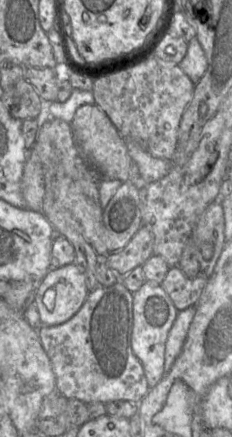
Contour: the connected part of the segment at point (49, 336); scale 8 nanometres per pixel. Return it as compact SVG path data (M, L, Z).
M121 279L110 287L99 285L96 289L88 293L81 308L66 322L55 326L41 326L38 329L41 345L47 354L53 373L55 375L56 389L68 400L77 399L86 404L93 402L108 403L111 401L125 400L135 404L146 396L149 391L147 379L144 374L143 366L140 360L135 356L131 348L131 333L133 327L133 293L130 292L122 283Z

